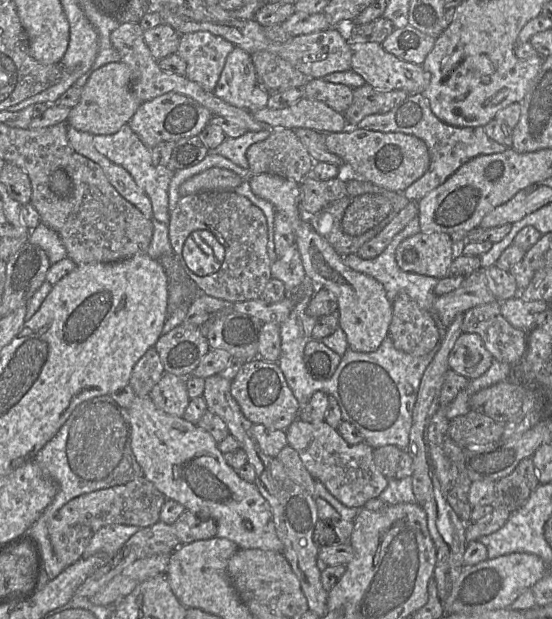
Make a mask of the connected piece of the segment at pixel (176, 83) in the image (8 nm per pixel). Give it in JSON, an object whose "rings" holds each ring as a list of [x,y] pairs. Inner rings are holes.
{"rings":[[[121,23],[111,32],[110,40],[114,49],[119,53],[121,61],[129,66],[131,70],[131,90],[142,102],[154,99],[168,92],[180,93],[207,108],[213,116],[231,117],[240,120],[247,131],[257,132],[267,128],[265,124],[255,120],[249,111],[226,103],[217,97],[214,92],[204,90],[199,84],[191,81],[186,76],[162,70],[144,40],[144,30],[139,23]]]}

